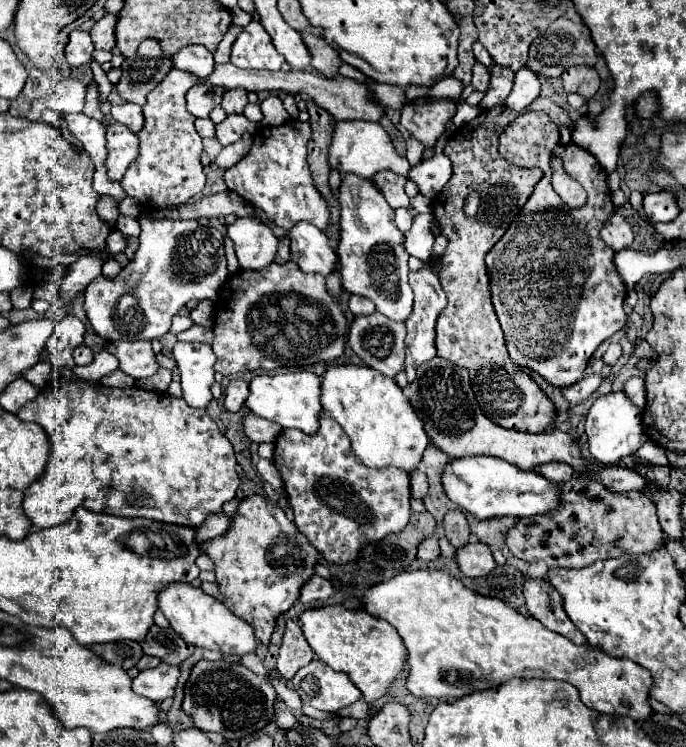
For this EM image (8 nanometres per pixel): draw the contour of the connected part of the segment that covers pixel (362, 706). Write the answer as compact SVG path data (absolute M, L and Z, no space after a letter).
M361 698L361 700L357 700L355 704L345 706L345 708L343 708L343 710L339 710L337 714L339 714L339 716L353 716L353 718L357 718L357 720L359 720L359 718L369 718L369 710L371 710L371 708L369 708L369 704Z

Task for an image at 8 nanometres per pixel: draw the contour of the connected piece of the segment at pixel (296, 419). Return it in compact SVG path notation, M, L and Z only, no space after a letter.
M305 370L273 374L273 376L261 374L251 380L249 398L245 404L253 414L273 420L283 428L297 428L305 434L315 434L319 430L319 418L323 412L323 406L319 402L319 386L321 386L321 378Z

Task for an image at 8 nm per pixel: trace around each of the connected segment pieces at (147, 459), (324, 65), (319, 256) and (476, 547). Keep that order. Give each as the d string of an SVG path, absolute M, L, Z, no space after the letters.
M49 380L39 396L31 402L27 402L17 416L25 422L35 422L39 424L47 434L49 440L53 444L53 454L51 460L47 464L45 474L35 480L27 490L25 490L25 500L23 500L23 510L29 516L29 520L33 522L35 528L53 528L59 526L63 522L67 522L77 506L85 506L93 512L107 512L107 514L115 514L115 516L127 516L127 518L137 518L137 516L145 516L151 520L159 520L159 522L171 522L171 524L183 524L183 526L193 526L199 528L205 518L211 512L221 512L223 502L231 500L239 488L239 476L235 472L235 452L231 442L219 432L217 424L207 416L205 410L195 410L191 406L187 406L187 402L183 402L183 398L173 398L169 394L155 394L151 390L143 390L139 386L131 386L131 388L107 388L107 386L93 386L91 382L63 382L63 380Z
M301 34L301 38L303 38L307 50L311 52L311 66L319 74L323 74L327 78L333 78L337 74L339 64L341 64L337 50L333 50L323 38L313 36L313 34Z
M299 222L299 226L293 226L293 230L289 230L289 240L291 258L303 272L329 276L337 270L339 256L335 248L329 244L325 232L313 224Z
M469 542L457 550L457 562L465 576L479 578L487 576L495 568L495 560L491 548L481 542Z

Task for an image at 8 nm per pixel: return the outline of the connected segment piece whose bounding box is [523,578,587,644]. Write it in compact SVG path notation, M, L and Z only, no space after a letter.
M525 580L525 602L533 618L537 618L545 628L569 638L575 644L587 644L587 638L575 628L563 610L563 600L559 592L545 580Z

